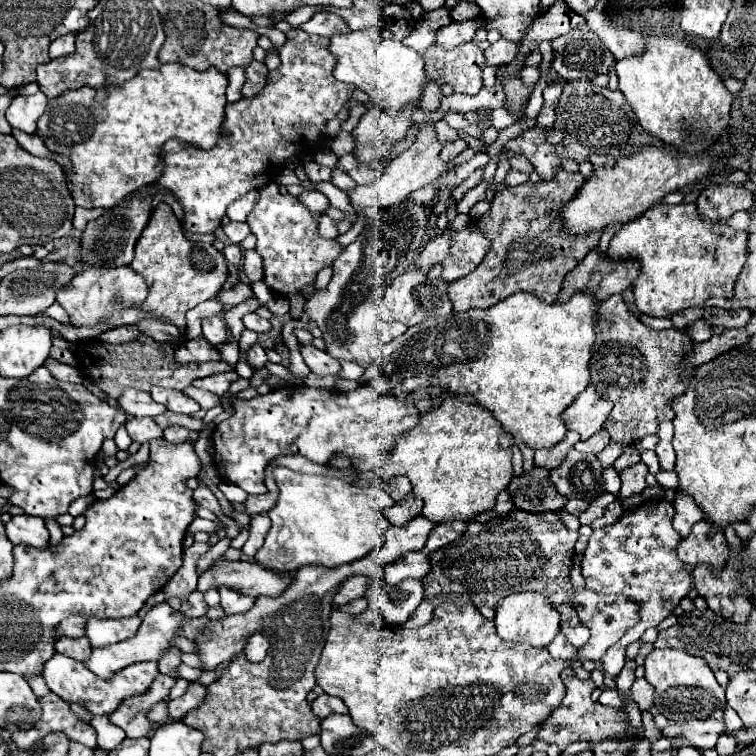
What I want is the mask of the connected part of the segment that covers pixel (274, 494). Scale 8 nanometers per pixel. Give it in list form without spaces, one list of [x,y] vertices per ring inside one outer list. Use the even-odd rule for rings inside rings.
[[[270,464],[265,471],[264,483],[268,492],[265,495],[257,495],[257,497],[249,497],[247,499],[247,513],[249,515],[267,513],[275,505],[275,501],[277,501],[279,495],[279,490],[273,475],[275,467],[276,465]]]

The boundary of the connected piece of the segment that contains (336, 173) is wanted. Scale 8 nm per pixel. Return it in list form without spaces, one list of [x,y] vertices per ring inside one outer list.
[[[333,167],[333,183],[335,183],[343,193],[349,193],[349,191],[355,187],[355,181],[353,181],[345,171],[341,171],[339,167]]]

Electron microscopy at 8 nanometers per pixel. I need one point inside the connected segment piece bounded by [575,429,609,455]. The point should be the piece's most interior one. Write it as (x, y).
(600, 440)

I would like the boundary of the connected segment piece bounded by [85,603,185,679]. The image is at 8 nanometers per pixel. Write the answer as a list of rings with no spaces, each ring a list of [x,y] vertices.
[[[159,603],[155,607],[151,607],[143,619],[143,623],[139,625],[135,637],[131,639],[125,639],[125,641],[119,641],[111,647],[101,647],[101,649],[93,649],[93,655],[91,659],[87,659],[87,667],[99,675],[101,679],[107,679],[111,677],[115,671],[131,665],[131,663],[137,663],[137,661],[157,661],[169,647],[171,647],[171,639],[177,637],[177,631],[183,627],[183,621],[185,621],[185,615],[181,611],[175,611],[171,609],[167,603]]]

